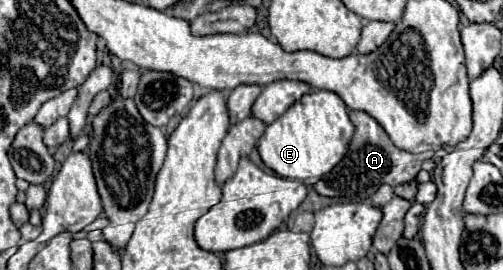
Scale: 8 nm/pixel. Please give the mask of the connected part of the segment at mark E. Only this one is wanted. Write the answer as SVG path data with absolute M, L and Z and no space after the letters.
M314 91L294 103L282 117L270 123L260 137L260 157L280 177L288 179L310 179L324 177L330 173L346 155L348 143L354 135L354 125L348 117L346 103L332 91Z

